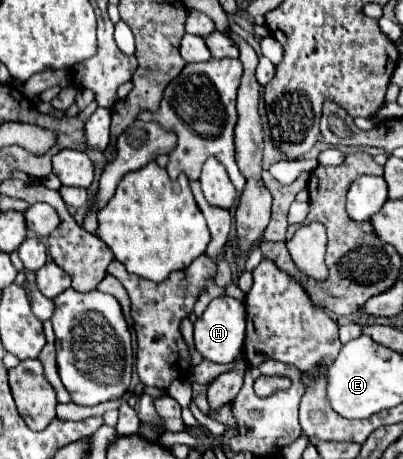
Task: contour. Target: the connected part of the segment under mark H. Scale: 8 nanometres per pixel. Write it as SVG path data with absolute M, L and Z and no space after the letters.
M218 297L213 299L204 315L194 323L194 343L196 351L212 361L212 363L232 363L236 355L242 351L246 333L246 309L242 301L231 297Z

